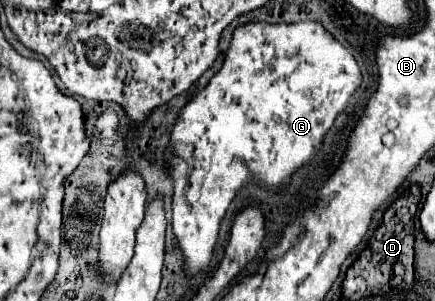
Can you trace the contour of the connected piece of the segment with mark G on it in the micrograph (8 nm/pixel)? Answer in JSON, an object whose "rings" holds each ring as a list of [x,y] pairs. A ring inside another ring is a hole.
{"rings":[[[311,20],[311,22],[297,22],[297,24],[245,24],[245,26],[239,26],[233,32],[231,48],[227,52],[223,68],[209,80],[209,84],[205,86],[203,92],[199,92],[191,102],[185,104],[185,108],[179,114],[179,120],[177,120],[173,132],[171,132],[171,150],[175,150],[177,154],[165,154],[165,158],[171,162],[171,178],[173,178],[173,186],[175,186],[175,192],[173,192],[173,232],[175,232],[179,246],[185,254],[185,266],[183,268],[185,268],[187,274],[195,274],[209,264],[215,242],[217,242],[219,224],[221,224],[225,210],[231,204],[235,192],[243,184],[247,184],[251,178],[257,178],[269,190],[279,192],[289,182],[291,174],[297,168],[301,168],[303,164],[307,164],[315,156],[315,152],[321,148],[325,132],[333,126],[337,114],[345,110],[351,94],[359,88],[359,84],[361,84],[361,72],[359,72],[355,58],[319,22]]]}

